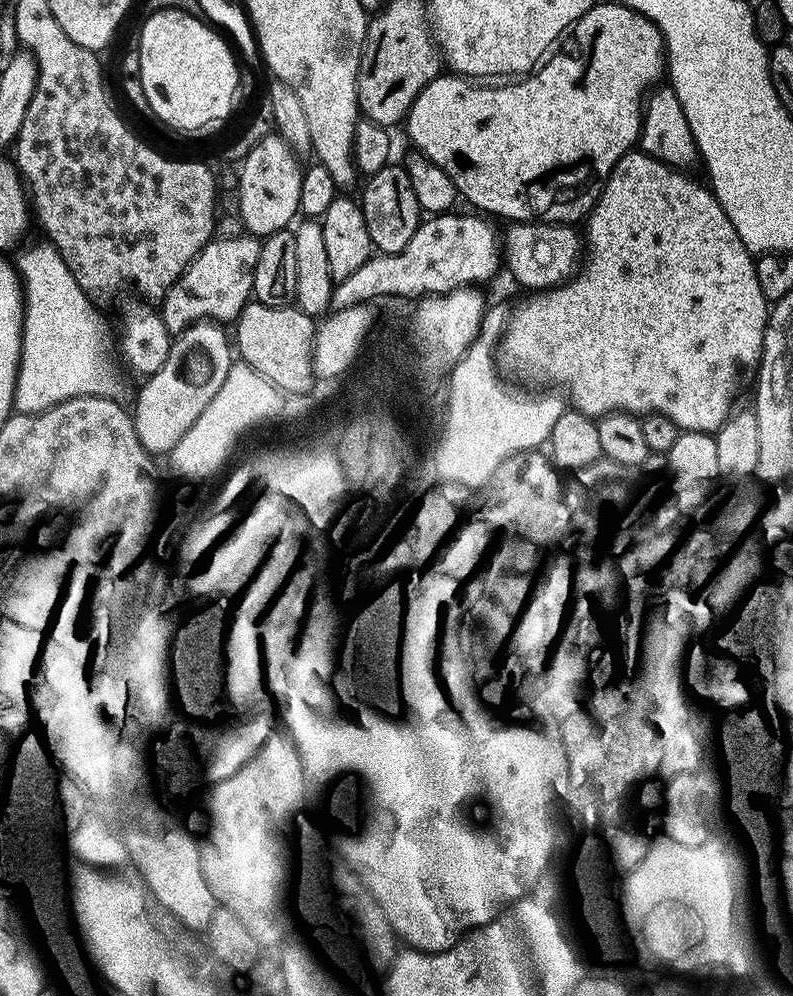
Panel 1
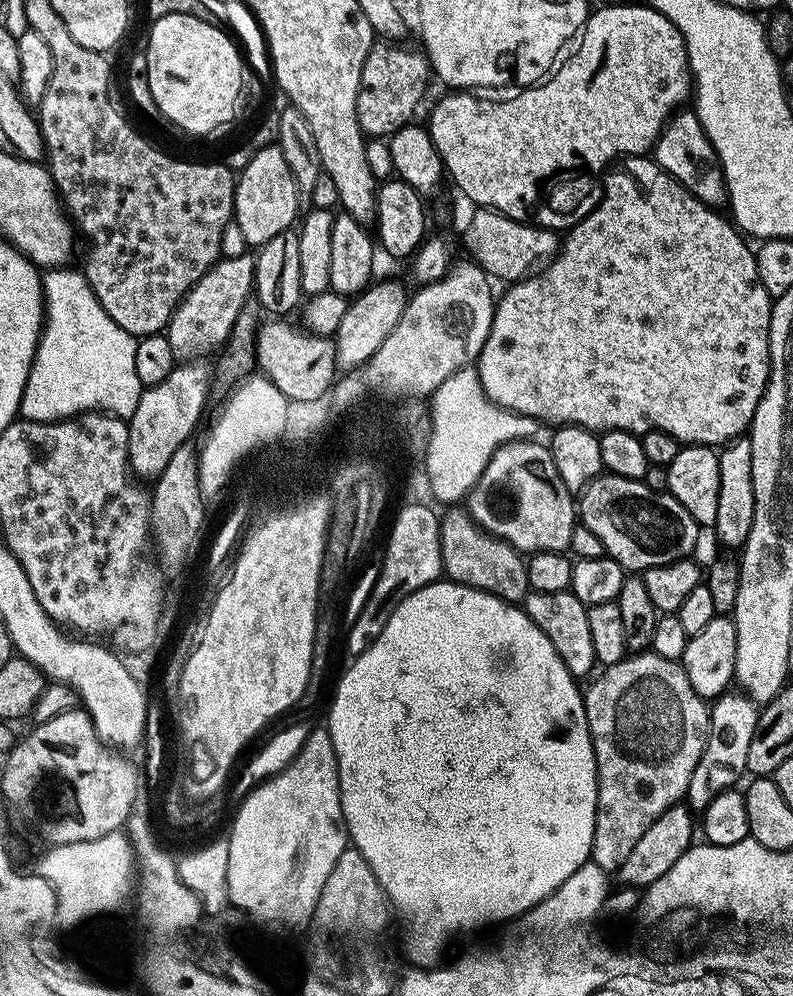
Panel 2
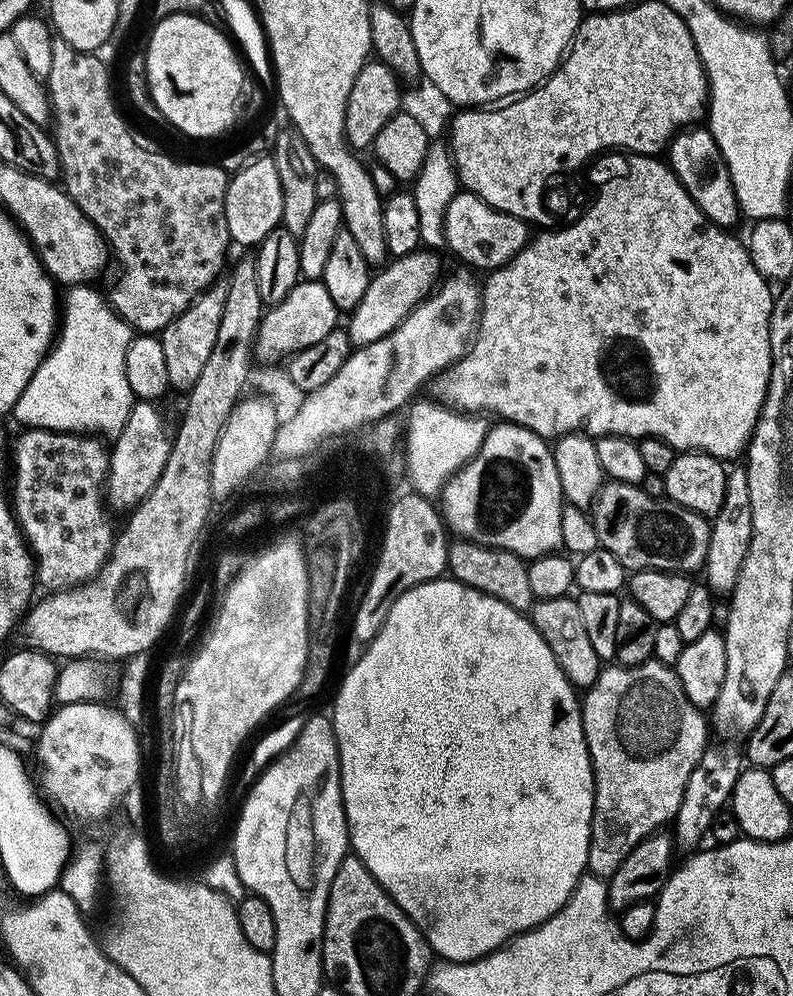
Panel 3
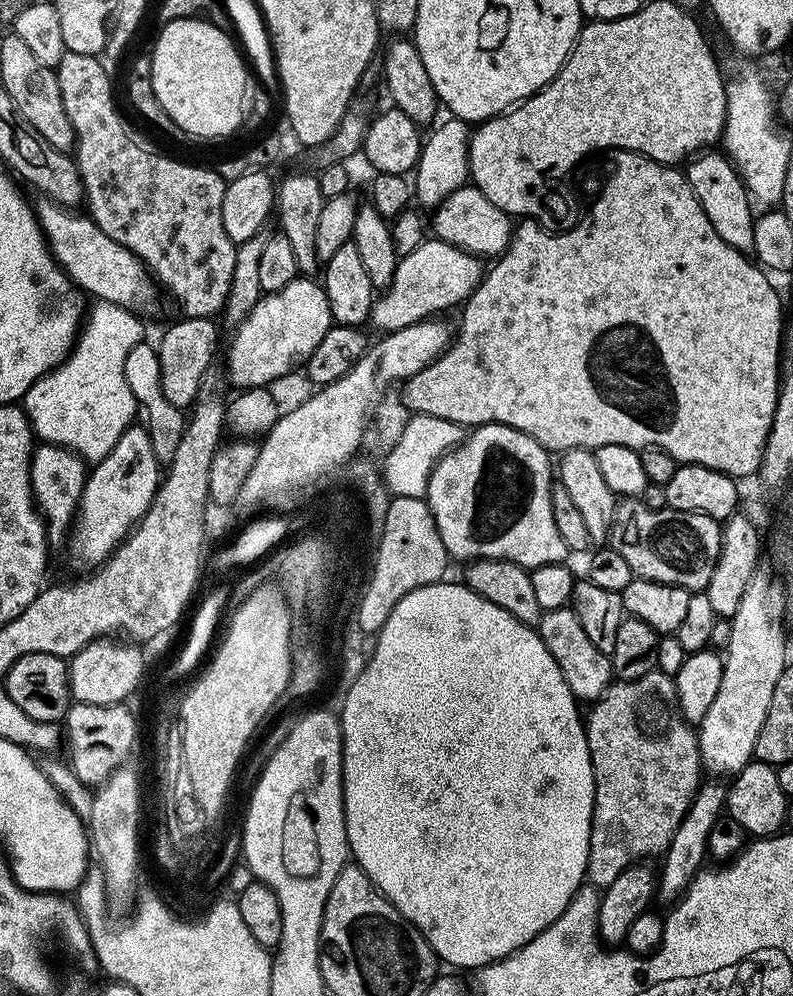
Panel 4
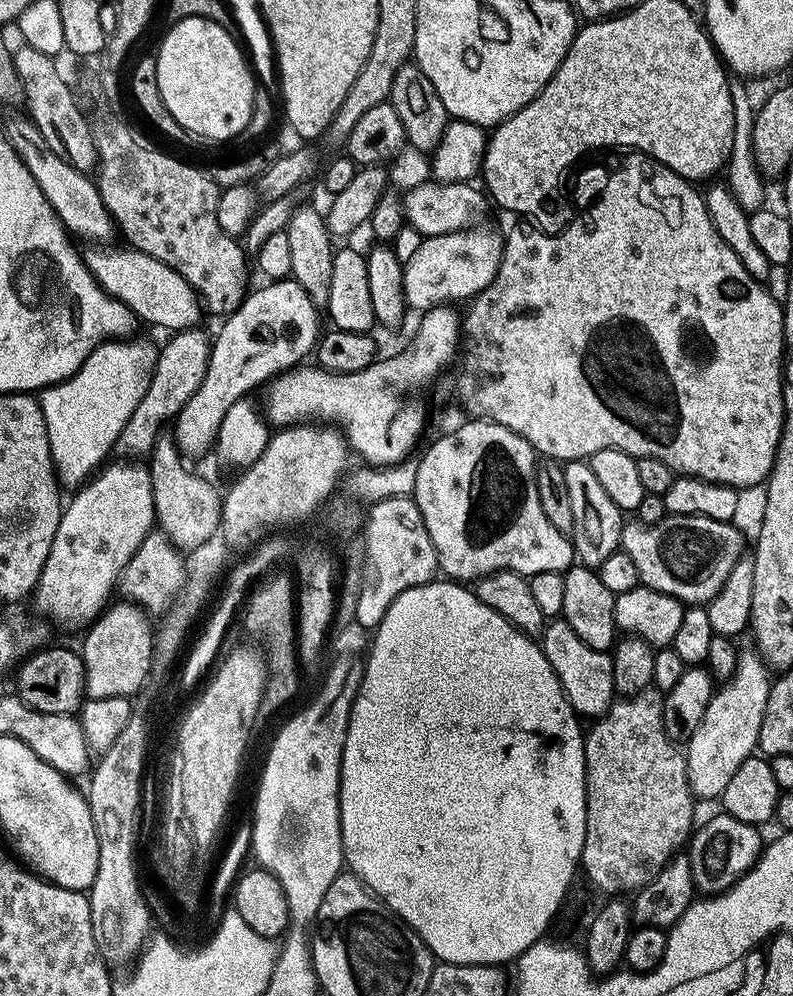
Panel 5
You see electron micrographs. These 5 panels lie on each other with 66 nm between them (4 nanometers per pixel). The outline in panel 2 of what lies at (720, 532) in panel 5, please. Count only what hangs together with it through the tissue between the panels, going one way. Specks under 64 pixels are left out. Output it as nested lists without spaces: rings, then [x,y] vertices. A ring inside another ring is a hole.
[[[611,474],[596,476],[579,493],[578,520],[602,542],[608,557],[632,574],[643,574],[648,568],[673,564],[675,560],[691,557],[696,548],[696,539],[702,532],[701,525],[696,524],[694,518],[690,518],[682,502],[675,500],[667,490],[655,492],[650,490],[650,486],[646,486],[643,480],[631,480]]]

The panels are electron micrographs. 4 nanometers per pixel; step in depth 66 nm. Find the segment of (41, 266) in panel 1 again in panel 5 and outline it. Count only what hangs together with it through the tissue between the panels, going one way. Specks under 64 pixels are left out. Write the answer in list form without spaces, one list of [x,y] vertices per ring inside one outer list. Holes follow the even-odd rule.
[[[124,338],[119,342],[100,344],[73,376],[39,393],[40,409],[46,418],[50,438],[52,463],[57,477],[65,485],[83,485],[101,467],[100,462],[107,456],[108,447],[119,441],[126,422],[144,397],[154,348],[146,341],[136,339]]]

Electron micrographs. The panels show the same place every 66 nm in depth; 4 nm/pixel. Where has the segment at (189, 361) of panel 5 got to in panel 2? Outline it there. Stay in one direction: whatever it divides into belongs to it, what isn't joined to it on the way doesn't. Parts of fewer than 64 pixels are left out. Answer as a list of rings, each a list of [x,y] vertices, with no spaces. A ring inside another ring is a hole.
[[[228,256],[216,261],[172,309],[166,335],[173,357],[181,361],[193,359],[203,348],[215,349],[223,345],[232,330],[232,323],[240,313],[240,307],[249,299],[256,278],[256,262],[249,256]]]

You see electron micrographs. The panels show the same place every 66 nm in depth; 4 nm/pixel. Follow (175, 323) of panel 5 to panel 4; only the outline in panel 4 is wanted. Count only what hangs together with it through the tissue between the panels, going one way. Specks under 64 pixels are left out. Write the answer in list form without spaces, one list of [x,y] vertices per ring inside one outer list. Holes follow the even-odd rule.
[[[49,198],[40,199],[35,201],[34,211],[40,229],[44,231],[48,249],[64,273],[75,281],[82,292],[96,300],[105,300],[129,310],[141,310],[155,298],[157,281],[144,263],[130,250],[126,250],[126,246],[114,242],[114,238],[103,232],[91,216],[83,211],[64,207]]]

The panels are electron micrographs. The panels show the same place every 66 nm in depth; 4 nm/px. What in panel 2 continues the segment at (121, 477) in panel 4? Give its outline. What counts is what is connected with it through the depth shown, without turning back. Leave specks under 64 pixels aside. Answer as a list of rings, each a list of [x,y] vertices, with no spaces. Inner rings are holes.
[[[204,358],[177,363],[166,378],[152,387],[145,387],[144,393],[138,398],[138,410],[134,410],[134,414],[127,421],[128,467],[137,477],[159,476],[166,462],[174,458],[174,450],[178,450],[192,438],[192,430],[204,410],[208,384],[210,388],[214,380],[213,365],[200,359]]]

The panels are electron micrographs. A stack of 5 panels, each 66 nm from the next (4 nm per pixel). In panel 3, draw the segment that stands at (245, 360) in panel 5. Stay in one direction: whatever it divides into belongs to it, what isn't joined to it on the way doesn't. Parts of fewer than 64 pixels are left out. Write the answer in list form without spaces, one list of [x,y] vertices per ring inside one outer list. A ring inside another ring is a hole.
[[[301,279],[299,284],[282,298],[282,302],[271,305],[260,320],[260,328],[256,331],[254,356],[260,362],[280,362],[291,358],[296,353],[314,346],[314,342],[322,342],[326,334],[330,334],[338,326],[341,319],[340,309],[334,306],[334,298],[330,298],[330,290],[326,290],[323,279]]]

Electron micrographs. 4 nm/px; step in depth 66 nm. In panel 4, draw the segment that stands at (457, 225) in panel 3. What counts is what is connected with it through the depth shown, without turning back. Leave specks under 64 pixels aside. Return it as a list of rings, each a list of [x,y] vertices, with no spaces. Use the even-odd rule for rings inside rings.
[[[465,186],[456,189],[443,202],[434,208],[430,228],[434,231],[435,239],[444,240],[454,248],[461,248],[474,256],[481,258],[499,257],[500,253],[508,248],[508,241],[512,238],[514,227],[513,217],[507,212],[498,210],[482,190],[474,186]]]

